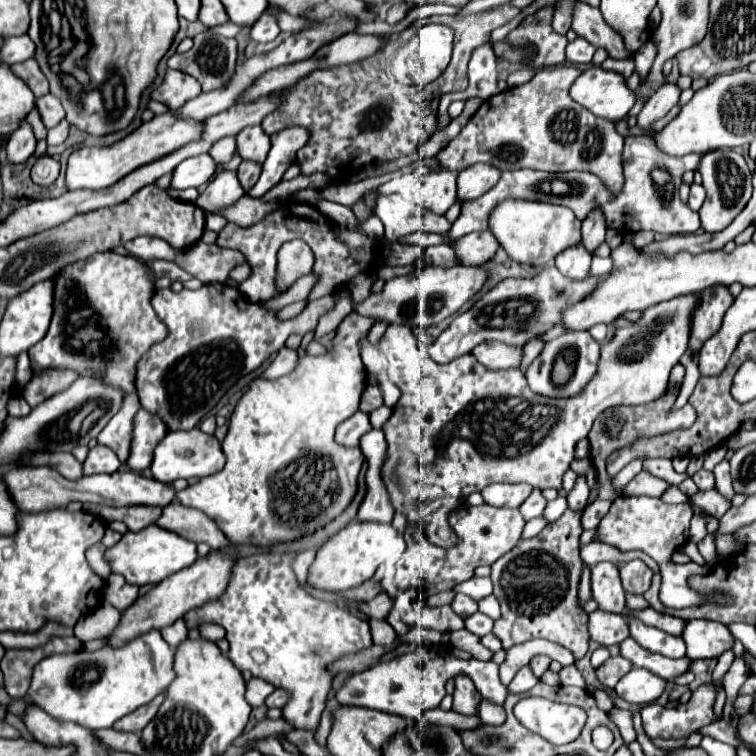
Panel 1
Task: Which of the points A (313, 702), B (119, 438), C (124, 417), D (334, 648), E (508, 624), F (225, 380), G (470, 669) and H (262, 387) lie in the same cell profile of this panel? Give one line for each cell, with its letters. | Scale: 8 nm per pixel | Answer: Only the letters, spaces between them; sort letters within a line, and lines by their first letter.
A D
B C
E
F
G
H

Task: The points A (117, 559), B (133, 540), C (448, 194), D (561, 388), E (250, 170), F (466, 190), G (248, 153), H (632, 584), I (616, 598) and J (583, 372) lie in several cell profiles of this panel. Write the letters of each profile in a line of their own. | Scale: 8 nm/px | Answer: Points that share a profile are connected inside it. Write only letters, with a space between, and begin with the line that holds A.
A B
C
D J
E
F
G
H
I

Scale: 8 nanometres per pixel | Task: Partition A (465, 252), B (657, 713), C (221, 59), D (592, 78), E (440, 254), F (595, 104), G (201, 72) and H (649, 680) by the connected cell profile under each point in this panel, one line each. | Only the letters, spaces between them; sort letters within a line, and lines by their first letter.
A
B
C G
D F
E
H

